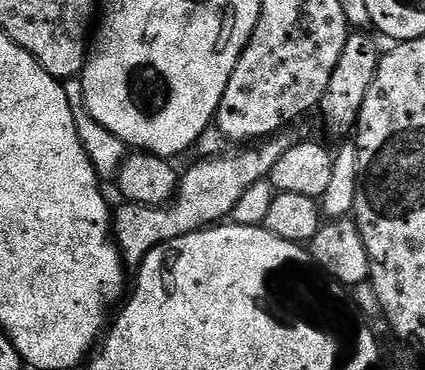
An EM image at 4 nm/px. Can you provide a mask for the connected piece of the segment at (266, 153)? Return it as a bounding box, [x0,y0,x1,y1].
[112,132,292,263]

